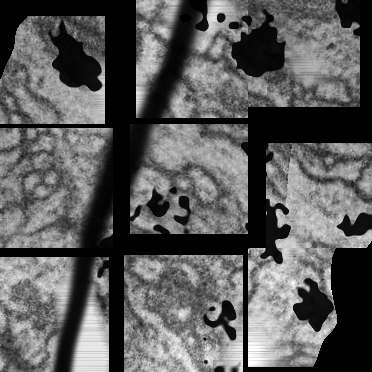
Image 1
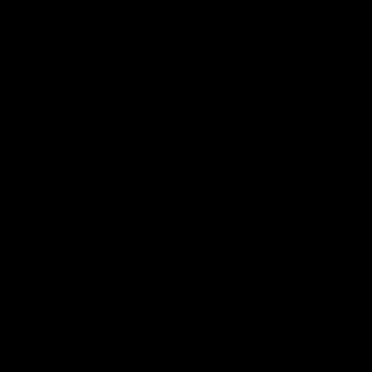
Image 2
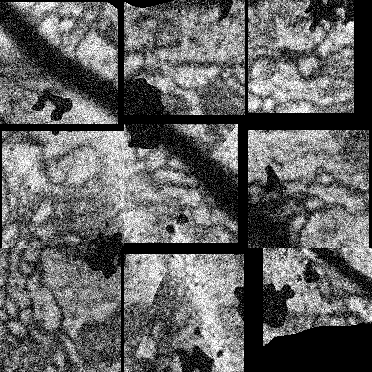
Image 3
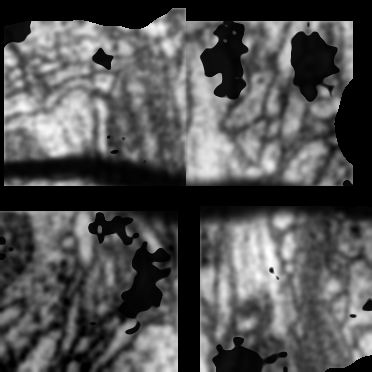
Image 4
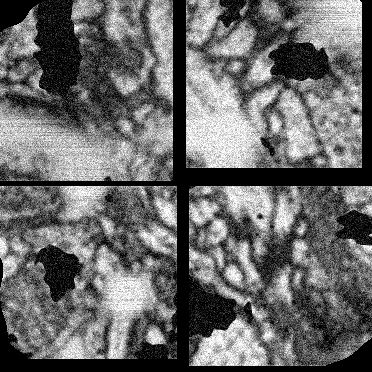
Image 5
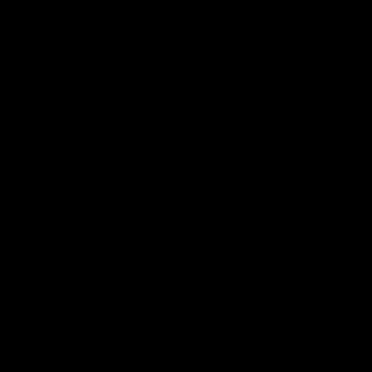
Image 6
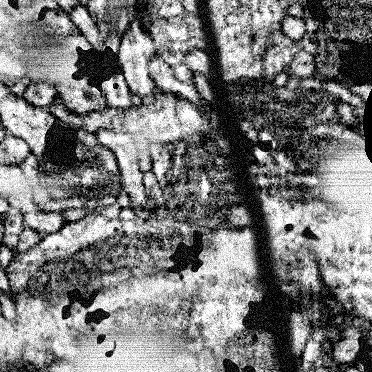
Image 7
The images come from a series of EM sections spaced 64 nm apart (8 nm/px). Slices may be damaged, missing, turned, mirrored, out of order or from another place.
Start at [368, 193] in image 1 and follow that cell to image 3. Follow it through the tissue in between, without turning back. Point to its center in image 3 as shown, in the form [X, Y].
[308, 66]

